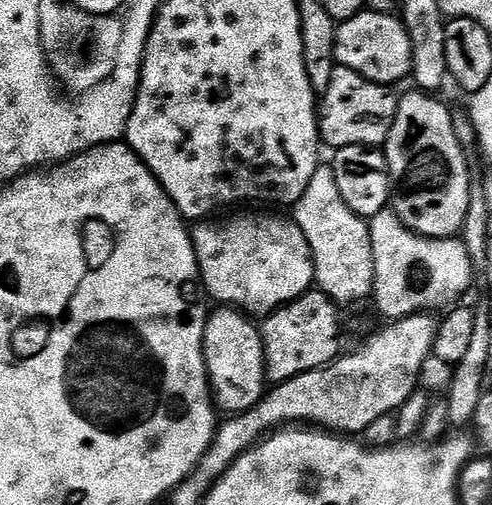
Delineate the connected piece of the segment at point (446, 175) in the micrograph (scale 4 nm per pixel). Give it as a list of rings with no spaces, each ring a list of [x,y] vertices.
[[[411,89],[408,95],[398,96],[399,104],[389,137],[385,144],[387,172],[391,174],[392,184],[398,185],[393,195],[395,216],[418,235],[436,241],[451,239],[463,230],[463,222],[469,211],[470,170],[467,168],[468,152],[458,143],[451,120],[452,108],[446,107],[434,94]]]

